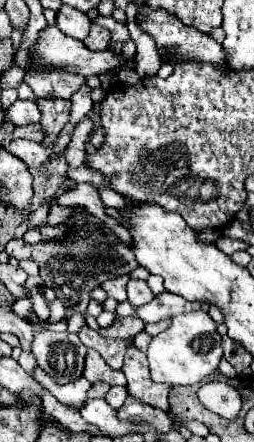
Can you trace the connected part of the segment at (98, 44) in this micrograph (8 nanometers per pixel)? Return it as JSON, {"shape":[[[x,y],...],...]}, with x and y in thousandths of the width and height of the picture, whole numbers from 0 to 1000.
{"shape":[[[370,54],[362,68],[354,68],[354,81],[331,90],[331,100],[339,100],[354,113],[417,113],[425,100],[433,100],[433,86],[441,86],[433,68]]]}

